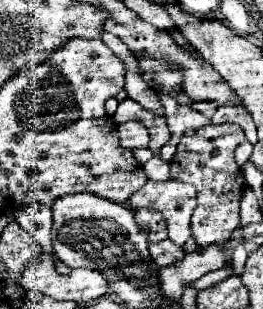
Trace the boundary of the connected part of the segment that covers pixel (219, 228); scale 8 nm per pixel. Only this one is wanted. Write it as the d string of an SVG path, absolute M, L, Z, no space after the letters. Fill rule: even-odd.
M210 124L210 126L200 128L194 136L182 136L178 146L176 146L174 158L170 160L170 178L190 182L196 188L200 188L198 206L196 206L196 210L192 214L192 222L190 222L192 236L194 236L194 240L198 240L198 252L202 252L208 246L216 246L216 248L222 250L226 246L226 242L230 240L232 232L240 226L238 208L240 208L240 198L242 198L242 192L244 192L244 176L240 172L240 166L234 160L234 150L244 140L246 140L244 130L236 124L220 124L220 126Z

